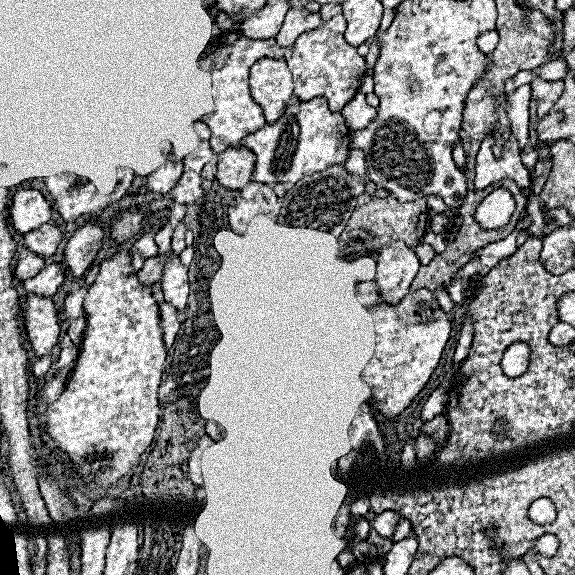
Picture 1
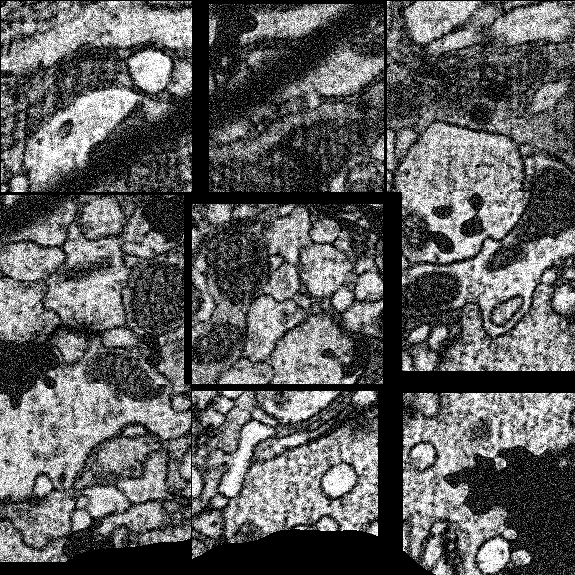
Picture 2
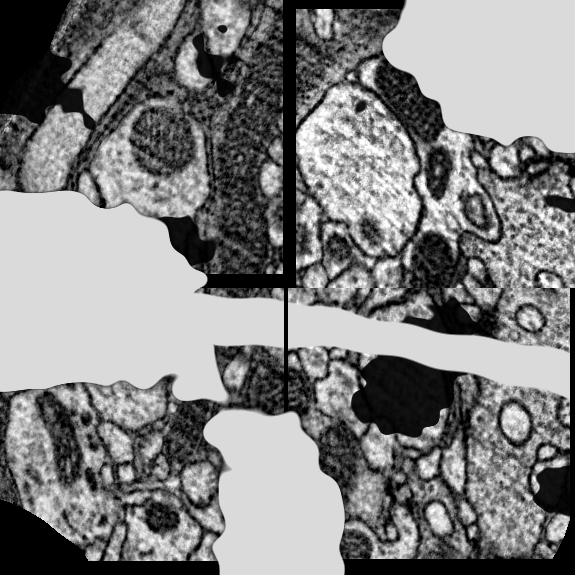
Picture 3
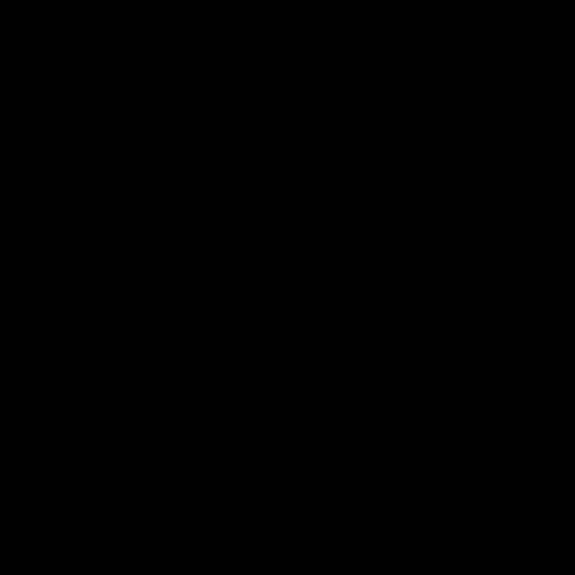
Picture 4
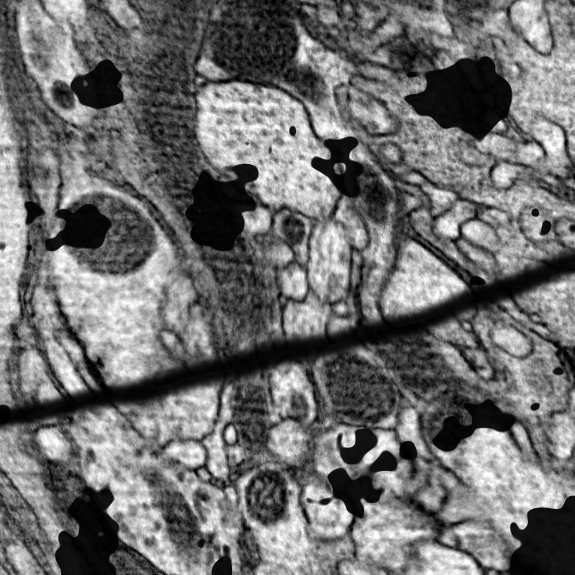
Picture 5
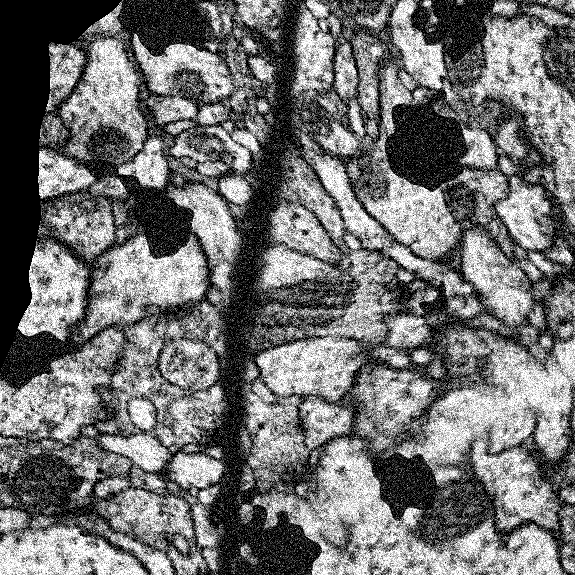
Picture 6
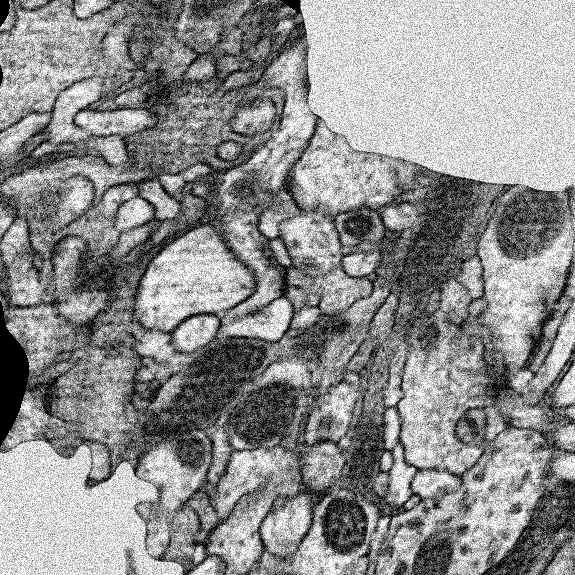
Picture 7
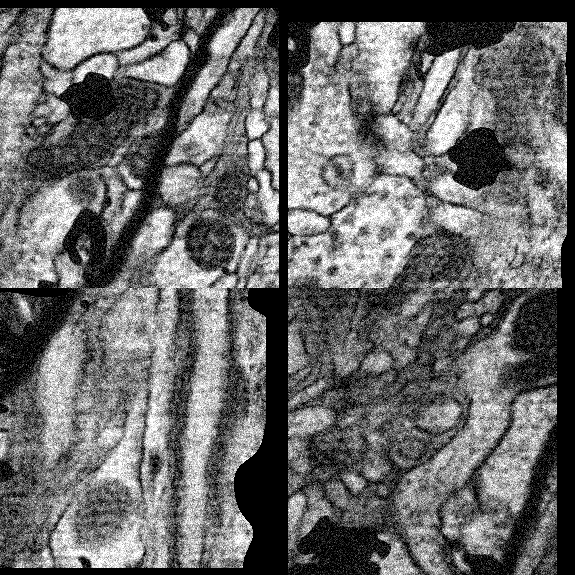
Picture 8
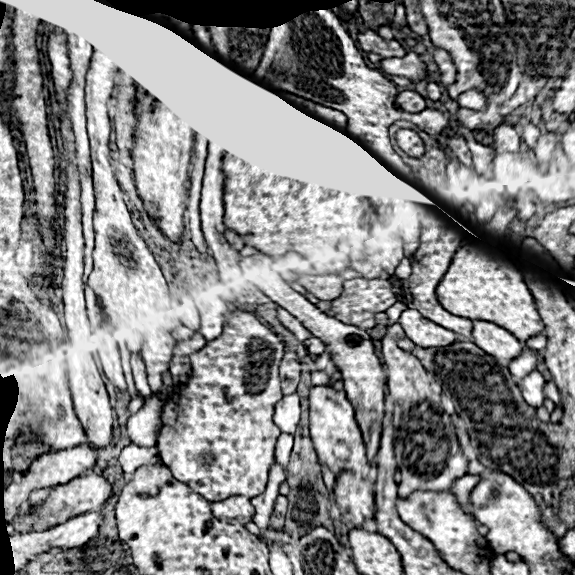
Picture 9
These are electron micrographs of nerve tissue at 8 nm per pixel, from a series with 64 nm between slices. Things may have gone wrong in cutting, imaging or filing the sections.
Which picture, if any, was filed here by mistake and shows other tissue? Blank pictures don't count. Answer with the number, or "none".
6

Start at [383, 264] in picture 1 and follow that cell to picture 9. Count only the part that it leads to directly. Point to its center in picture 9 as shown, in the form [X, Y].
[487, 336]

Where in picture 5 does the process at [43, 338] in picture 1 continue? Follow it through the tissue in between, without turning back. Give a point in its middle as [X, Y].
[32, 368]

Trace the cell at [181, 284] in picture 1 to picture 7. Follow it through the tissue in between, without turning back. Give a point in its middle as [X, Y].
[454, 296]

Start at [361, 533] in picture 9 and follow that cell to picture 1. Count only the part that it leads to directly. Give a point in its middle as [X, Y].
[272, 83]

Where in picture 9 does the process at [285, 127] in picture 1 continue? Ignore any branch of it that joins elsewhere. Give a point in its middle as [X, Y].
[456, 535]

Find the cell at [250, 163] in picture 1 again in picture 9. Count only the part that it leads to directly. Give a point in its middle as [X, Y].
[355, 499]

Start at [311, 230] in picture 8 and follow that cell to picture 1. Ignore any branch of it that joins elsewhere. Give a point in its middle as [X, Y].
[162, 174]

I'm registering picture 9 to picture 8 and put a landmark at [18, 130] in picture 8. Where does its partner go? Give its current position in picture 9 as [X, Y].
[566, 417]

